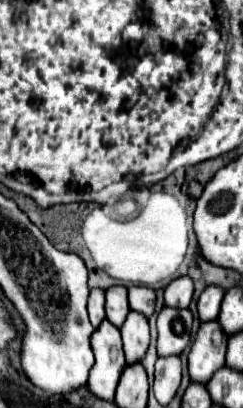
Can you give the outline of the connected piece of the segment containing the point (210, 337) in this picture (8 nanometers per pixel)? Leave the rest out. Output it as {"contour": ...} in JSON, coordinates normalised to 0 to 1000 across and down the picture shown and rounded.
{"contour":[[[897,787],[823,797],[823,811],[798,831],[798,846],[774,870],[774,919],[790,939],[856,939],[872,919],[914,904],[930,865],[930,816]]]}

